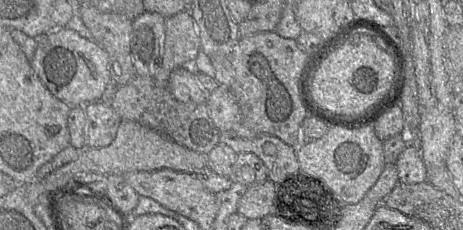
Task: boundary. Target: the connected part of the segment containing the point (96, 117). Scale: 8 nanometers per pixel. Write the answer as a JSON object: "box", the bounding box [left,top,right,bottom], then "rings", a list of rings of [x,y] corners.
{"box":[84,101,120,148],"rings":[[[94,101],[84,105],[86,124],[86,148],[101,148],[108,146],[114,140],[119,124],[120,116],[111,105]]]}

